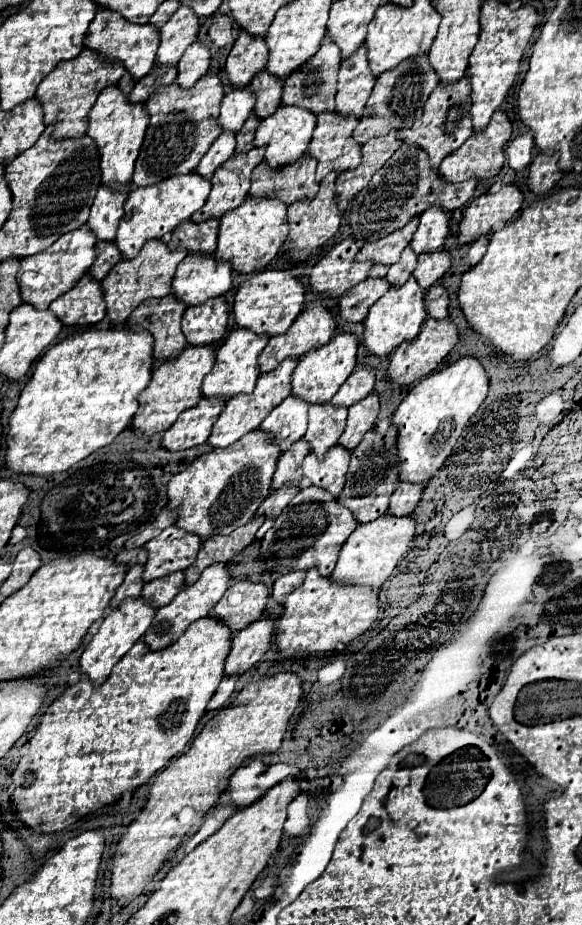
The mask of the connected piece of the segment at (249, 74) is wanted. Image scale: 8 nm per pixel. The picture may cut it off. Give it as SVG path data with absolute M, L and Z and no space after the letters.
M240 31L228 59L226 59L226 75L232 87L246 87L256 77L256 73L266 69L268 47L262 37L252 37L250 33Z

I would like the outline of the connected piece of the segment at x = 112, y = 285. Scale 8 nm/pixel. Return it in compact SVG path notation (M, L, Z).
M148 241L148 245L144 245L144 249L140 249L140 253L132 261L116 263L114 269L108 273L108 277L100 283L104 301L106 301L108 321L112 325L126 323L130 313L146 299L152 299L152 297L160 299L170 295L176 267L186 255L188 253L184 253L184 249L176 249L176 253L168 253L168 247L164 245L164 241Z

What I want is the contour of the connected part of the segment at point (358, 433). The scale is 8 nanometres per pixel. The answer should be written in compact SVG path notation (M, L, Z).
M370 393L370 397L366 397L364 401L358 401L356 405L352 405L352 409L348 409L346 431L342 433L338 443L348 451L352 451L362 441L366 431L374 427L378 411L380 411L380 405L378 405L376 393Z

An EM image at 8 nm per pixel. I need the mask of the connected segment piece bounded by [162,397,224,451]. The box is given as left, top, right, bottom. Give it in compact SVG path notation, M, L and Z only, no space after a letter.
M202 397L202 401L198 401L196 407L180 413L176 423L164 433L162 449L182 451L206 443L206 437L210 435L212 425L216 423L222 409L224 409L222 401Z

